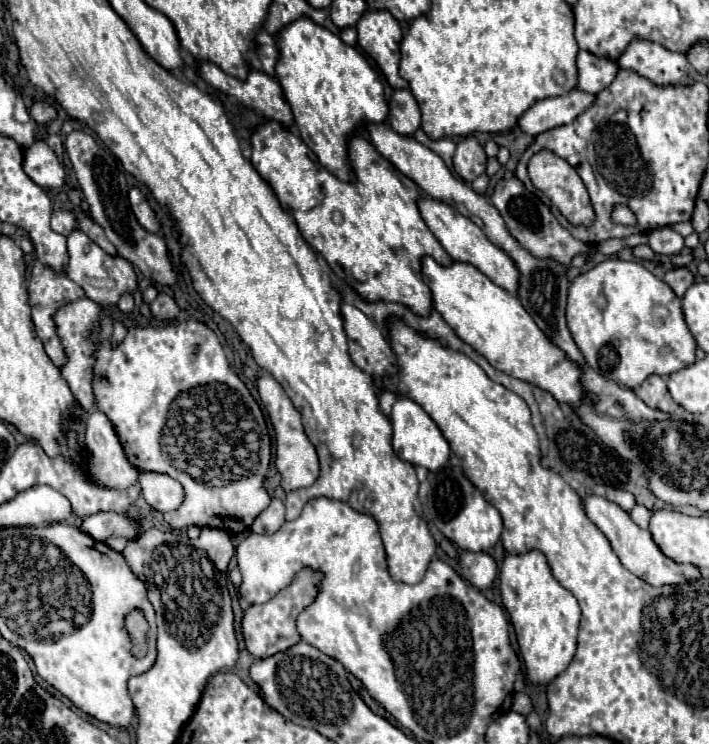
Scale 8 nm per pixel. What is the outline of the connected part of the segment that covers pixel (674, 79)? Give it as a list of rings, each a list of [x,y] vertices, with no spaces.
[[[636,39],[616,61],[622,69],[632,69],[656,85],[674,85],[688,75],[688,61],[682,53],[672,53],[658,43]]]

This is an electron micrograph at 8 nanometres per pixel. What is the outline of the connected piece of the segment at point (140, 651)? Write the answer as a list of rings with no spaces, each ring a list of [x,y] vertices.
[[[134,609],[126,615],[126,631],[132,639],[132,651],[134,651],[134,657],[142,657],[146,655],[146,631],[148,631],[148,623],[146,623],[146,617],[142,615],[142,611]]]

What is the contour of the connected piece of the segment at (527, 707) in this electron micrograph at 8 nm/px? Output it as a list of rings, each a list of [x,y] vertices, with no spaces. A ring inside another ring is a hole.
[[[516,693],[514,695],[514,703],[512,703],[512,709],[520,715],[528,715],[532,711],[532,703],[530,703],[530,697],[526,693]]]

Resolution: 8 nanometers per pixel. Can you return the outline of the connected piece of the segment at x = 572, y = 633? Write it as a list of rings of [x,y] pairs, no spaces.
[[[540,551],[508,555],[504,559],[500,569],[500,593],[516,631],[528,681],[548,687],[548,683],[552,683],[574,659],[580,623],[580,607],[576,597],[552,577],[546,557]]]

